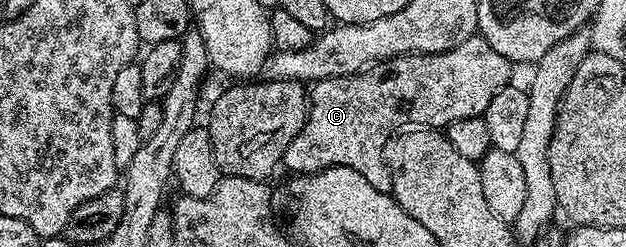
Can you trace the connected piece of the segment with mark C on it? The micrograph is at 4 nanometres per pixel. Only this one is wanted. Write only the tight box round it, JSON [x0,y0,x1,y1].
[282,34,513,192]

